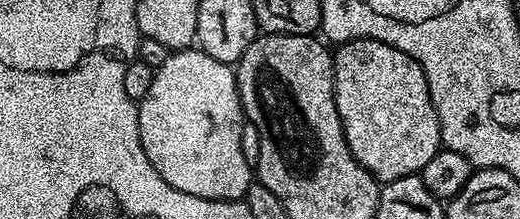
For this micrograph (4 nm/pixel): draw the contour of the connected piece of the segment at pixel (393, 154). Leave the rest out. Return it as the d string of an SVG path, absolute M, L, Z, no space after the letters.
M358 38L342 43L334 51L333 61L335 103L341 116L349 152L353 152L355 159L380 183L392 182L401 176L422 172L425 164L429 164L429 160L433 160L435 153L441 149L441 139L439 117L429 96L429 84L425 80L421 64L405 56L405 52L372 38Z

